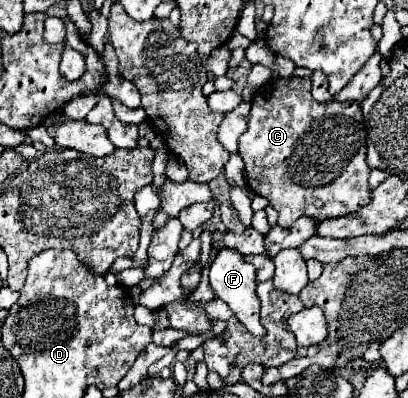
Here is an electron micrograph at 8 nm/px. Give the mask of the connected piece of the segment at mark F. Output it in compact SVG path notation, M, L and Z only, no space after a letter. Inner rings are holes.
M222 248L216 258L210 264L210 286L216 292L220 300L228 304L228 308L234 312L234 316L246 326L246 330L252 336L262 336L266 334L264 326L260 324L260 300L256 296L256 268L244 260L244 256L236 248Z

